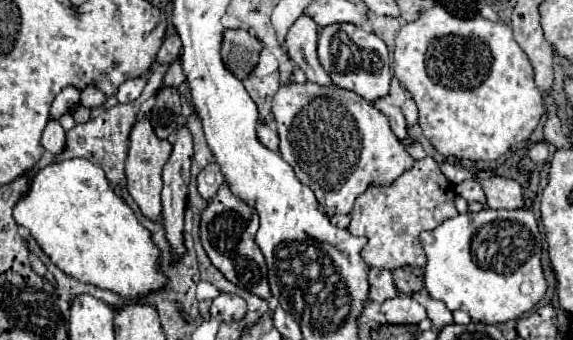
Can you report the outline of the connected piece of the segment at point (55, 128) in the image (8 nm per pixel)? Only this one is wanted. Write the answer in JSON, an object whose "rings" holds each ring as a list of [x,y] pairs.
{"rings":[[[48,119],[48,125],[44,129],[44,135],[42,135],[42,147],[46,151],[50,151],[52,155],[60,153],[64,149],[64,129],[62,125],[56,121],[56,119]]]}

